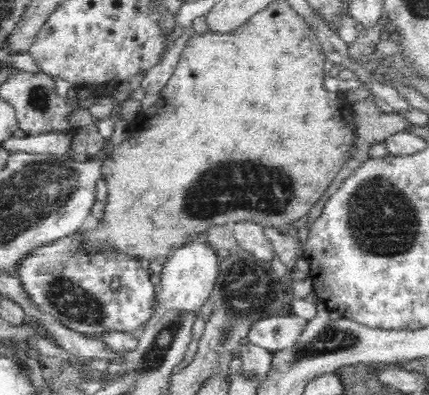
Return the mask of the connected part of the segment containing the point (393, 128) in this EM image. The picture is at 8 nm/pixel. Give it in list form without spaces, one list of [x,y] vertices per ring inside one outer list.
[[[370,93],[368,98],[364,98],[362,102],[353,102],[352,111],[353,120],[356,125],[355,151],[352,156],[350,156],[350,159],[342,165],[340,172],[338,172],[338,176],[336,176],[335,180],[332,184],[330,184],[330,188],[328,188],[327,192],[324,192],[324,195],[319,198],[316,204],[314,204],[308,212],[308,218],[305,222],[305,226],[307,227],[310,227],[310,225],[321,215],[328,197],[335,194],[344,183],[344,180],[348,178],[348,176],[350,176],[350,174],[352,174],[352,172],[354,172],[362,163],[370,159],[369,150],[374,144],[382,141],[385,142],[389,136],[405,131],[406,128],[411,127],[411,124],[408,123],[408,121],[406,121],[406,119],[404,119],[401,115],[396,113],[386,114],[378,108],[378,106],[376,106],[376,102],[374,102],[374,95],[372,93]]]

